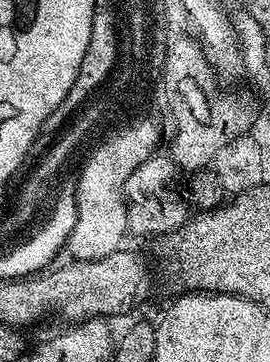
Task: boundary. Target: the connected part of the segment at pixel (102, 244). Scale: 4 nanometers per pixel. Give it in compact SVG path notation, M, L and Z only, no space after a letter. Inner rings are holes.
M134 120L119 132L119 136L110 142L110 146L97 149L93 161L84 164L78 182L78 204L76 206L76 224L66 240L65 253L71 259L87 262L100 260L123 249L125 238L128 238L126 224L126 185L128 176L136 172L138 166L155 157L158 141L162 134L154 122Z

